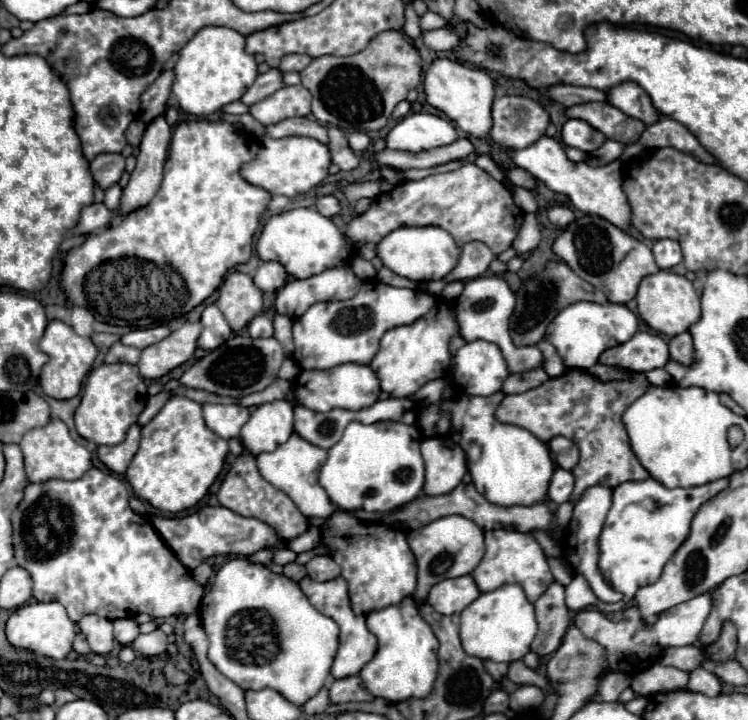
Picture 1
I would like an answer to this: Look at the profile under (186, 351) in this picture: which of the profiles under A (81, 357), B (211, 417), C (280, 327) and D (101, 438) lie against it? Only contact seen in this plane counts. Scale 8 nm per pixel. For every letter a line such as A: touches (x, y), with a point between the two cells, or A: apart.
A: apart
B: apart
C: apart
D: touches (140, 374)

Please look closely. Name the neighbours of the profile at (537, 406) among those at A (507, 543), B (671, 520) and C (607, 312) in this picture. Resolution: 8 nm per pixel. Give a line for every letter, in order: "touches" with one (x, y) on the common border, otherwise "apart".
A: apart
B: touches (631, 481)
C: touches (577, 368)

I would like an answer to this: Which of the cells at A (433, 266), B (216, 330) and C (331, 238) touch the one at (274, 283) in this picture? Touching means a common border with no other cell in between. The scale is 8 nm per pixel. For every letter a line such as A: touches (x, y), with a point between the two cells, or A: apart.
A: apart
B: apart
C: touches (277, 262)

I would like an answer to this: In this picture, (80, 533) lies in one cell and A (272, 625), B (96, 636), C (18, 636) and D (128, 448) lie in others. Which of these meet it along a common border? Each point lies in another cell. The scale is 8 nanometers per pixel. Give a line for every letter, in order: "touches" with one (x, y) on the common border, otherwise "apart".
A: touches (201, 600)
B: touches (96, 614)
C: touches (62, 605)
D: touches (115, 474)

